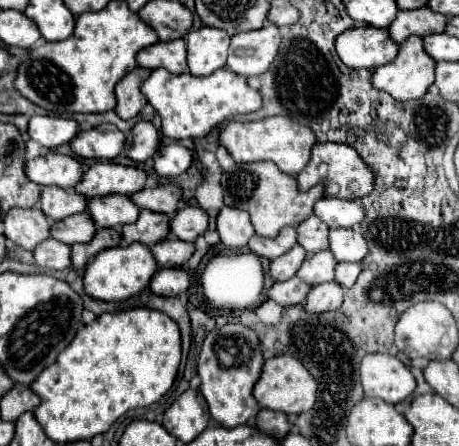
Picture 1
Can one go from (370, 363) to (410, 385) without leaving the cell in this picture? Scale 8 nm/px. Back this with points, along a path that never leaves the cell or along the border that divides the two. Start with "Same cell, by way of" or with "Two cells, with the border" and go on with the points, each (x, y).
Same cell, by way of (390, 377)

